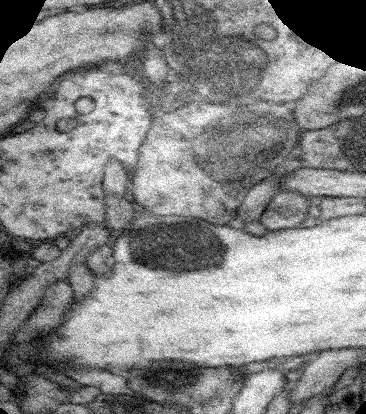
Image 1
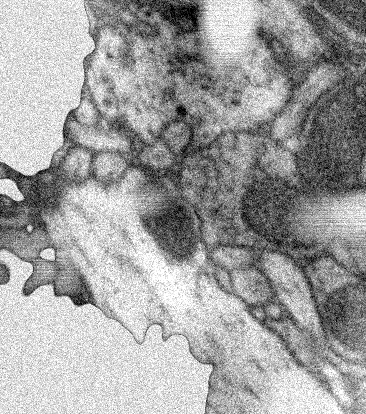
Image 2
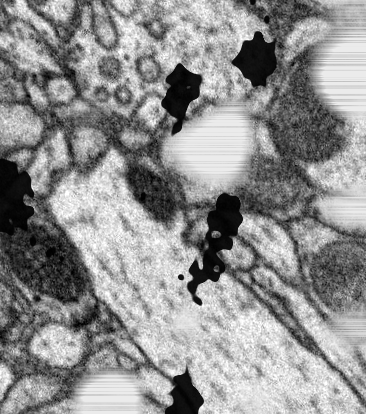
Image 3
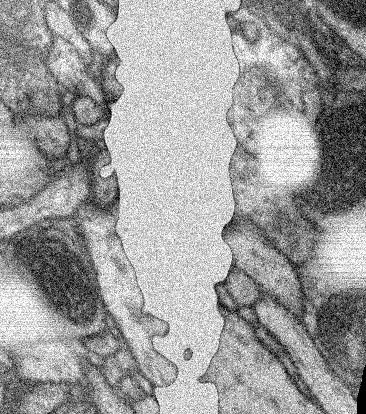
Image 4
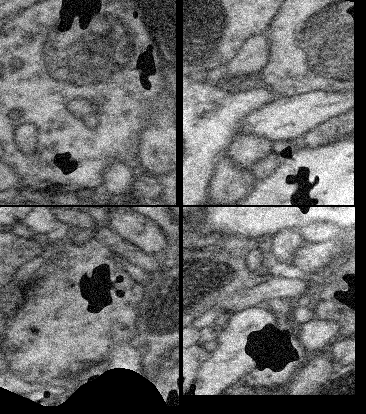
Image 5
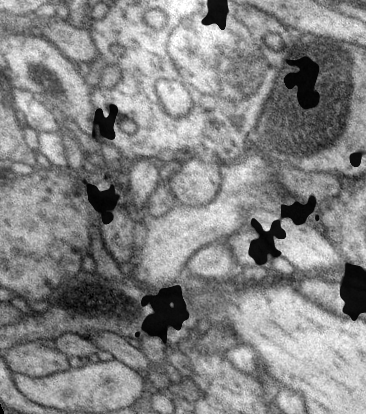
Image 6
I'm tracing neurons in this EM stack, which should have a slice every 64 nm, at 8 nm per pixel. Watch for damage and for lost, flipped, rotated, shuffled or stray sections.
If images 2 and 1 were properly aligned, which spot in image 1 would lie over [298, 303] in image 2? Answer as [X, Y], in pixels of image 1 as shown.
[323, 184]

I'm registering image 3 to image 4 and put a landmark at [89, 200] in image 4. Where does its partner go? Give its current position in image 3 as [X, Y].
[70, 181]

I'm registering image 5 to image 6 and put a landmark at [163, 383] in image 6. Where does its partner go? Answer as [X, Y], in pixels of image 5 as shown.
[281, 297]

